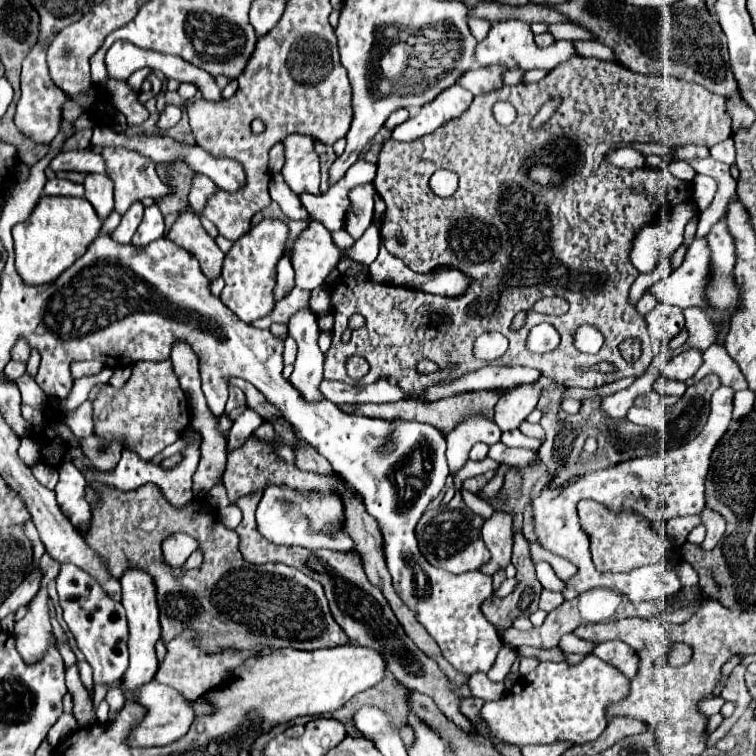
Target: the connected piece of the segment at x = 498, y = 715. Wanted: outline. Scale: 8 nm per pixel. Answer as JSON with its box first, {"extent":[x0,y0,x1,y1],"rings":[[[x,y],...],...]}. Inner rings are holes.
{"extent":[478,654,630,748],"rings":[[[594,654],[570,666],[566,662],[540,662],[534,672],[520,676],[514,688],[496,702],[486,702],[478,714],[492,740],[518,748],[570,740],[584,744],[596,740],[606,728],[606,710],[630,694],[630,678]]]}

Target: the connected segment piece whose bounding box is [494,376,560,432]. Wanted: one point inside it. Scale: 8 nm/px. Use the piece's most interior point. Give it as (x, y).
(519, 402)

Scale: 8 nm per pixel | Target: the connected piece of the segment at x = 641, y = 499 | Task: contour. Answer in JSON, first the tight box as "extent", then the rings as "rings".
{"extent":[532,406,732,602],"rings":[[[712,406],[704,430],[694,440],[686,442],[686,446],[678,446],[654,456],[634,458],[606,470],[596,470],[592,474],[572,478],[570,484],[564,484],[558,490],[544,490],[536,500],[532,500],[534,526],[542,548],[570,560],[578,568],[574,578],[568,580],[562,590],[564,600],[572,600],[574,596],[580,596],[590,588],[614,588],[616,592],[628,596],[630,602],[642,602],[660,596],[664,598],[680,590],[678,576],[664,564],[644,566],[626,574],[598,572],[590,560],[590,540],[580,526],[576,504],[582,498],[592,498],[610,506],[612,510],[636,510],[638,514],[648,518],[658,532],[664,532],[664,522],[674,516],[700,514],[700,510],[704,508],[704,478],[708,472],[710,452],[714,450],[720,436],[726,432],[726,426],[730,426],[730,420],[732,410],[714,410]]]}

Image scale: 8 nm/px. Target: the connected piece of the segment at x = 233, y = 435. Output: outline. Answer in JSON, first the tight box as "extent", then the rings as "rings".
{"extent":[228,410,262,452],"rings":[[[246,410],[232,426],[230,434],[228,434],[228,452],[236,450],[238,446],[242,446],[246,442],[246,438],[262,424],[262,418],[256,418],[254,410]]]}

